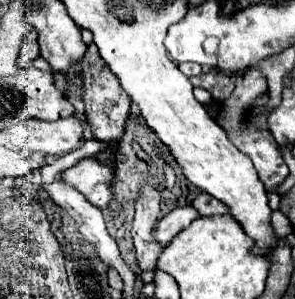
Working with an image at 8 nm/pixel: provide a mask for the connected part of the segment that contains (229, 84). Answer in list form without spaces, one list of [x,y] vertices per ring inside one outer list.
[[[212,69],[210,73],[202,73],[198,77],[190,77],[192,85],[204,87],[206,91],[210,91],[210,95],[215,100],[223,101],[230,97],[232,89],[234,89],[234,75],[226,75],[220,69]]]

